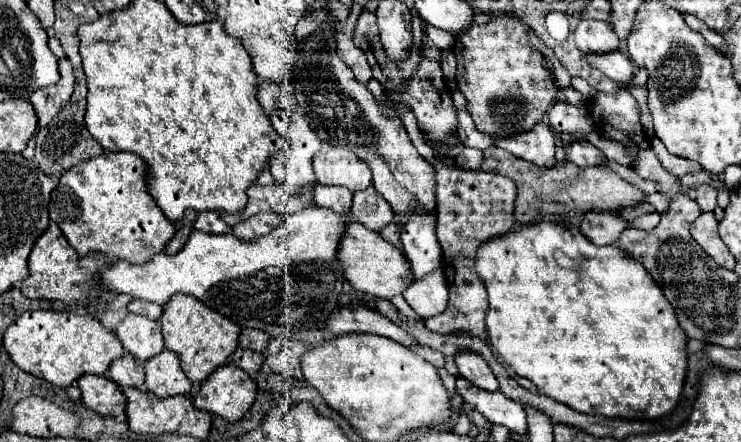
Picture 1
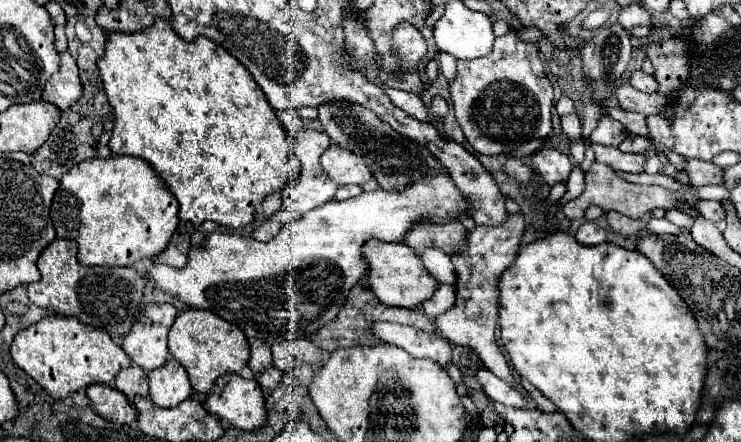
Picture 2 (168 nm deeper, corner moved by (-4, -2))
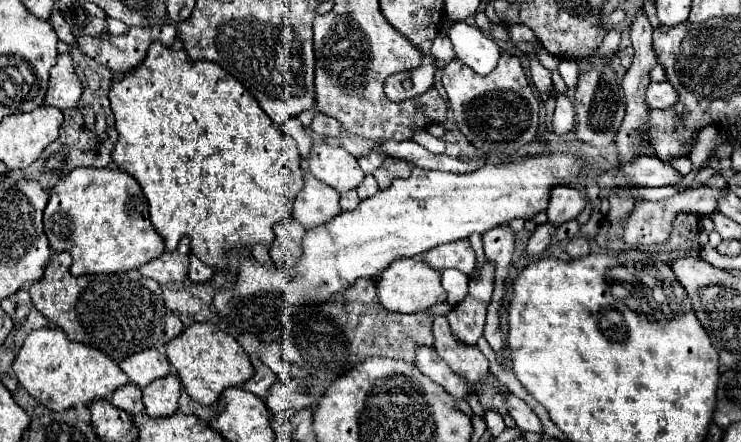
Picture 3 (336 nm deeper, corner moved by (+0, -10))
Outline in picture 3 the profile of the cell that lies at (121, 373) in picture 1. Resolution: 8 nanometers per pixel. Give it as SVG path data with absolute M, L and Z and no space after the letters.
M126 383L118 391L114 391L114 395L112 395L110 401L112 401L114 407L118 407L122 411L128 411L130 415L142 413L142 409L144 409L142 391L140 391L140 387L134 387L132 383Z

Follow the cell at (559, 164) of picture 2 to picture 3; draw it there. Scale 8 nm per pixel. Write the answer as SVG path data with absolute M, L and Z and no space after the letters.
M558 187L558 189L552 191L550 203L548 203L548 209L546 209L548 223L558 227L566 221L572 221L582 213L584 207L586 207L586 197L582 193L578 193L578 189Z

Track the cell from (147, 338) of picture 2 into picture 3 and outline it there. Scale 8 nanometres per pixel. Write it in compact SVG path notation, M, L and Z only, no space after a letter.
M164 347L140 351L138 355L132 355L130 359L124 359L120 363L120 369L128 375L128 381L138 385L140 389L152 383L154 379L162 379L170 373L170 361L166 357Z

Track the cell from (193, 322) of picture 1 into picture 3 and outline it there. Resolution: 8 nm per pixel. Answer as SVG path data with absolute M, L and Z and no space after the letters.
M194 323L186 327L182 335L166 343L166 353L178 369L182 387L200 405L214 405L224 389L242 387L254 375L254 367L242 345L214 323Z

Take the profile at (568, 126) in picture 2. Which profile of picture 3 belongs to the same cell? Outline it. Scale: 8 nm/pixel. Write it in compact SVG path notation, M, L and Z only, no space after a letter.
M568 95L556 97L556 111L554 111L554 133L564 135L564 121L574 121L574 107Z

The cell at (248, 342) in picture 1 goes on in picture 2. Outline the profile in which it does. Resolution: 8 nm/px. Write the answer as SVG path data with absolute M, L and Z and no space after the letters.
M254 339L252 347L250 347L250 361L248 361L250 369L254 373L262 371L262 367L270 367L272 365L272 353L270 353L270 345L264 343L262 339Z

